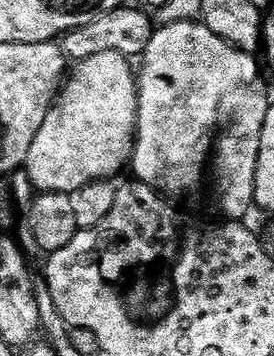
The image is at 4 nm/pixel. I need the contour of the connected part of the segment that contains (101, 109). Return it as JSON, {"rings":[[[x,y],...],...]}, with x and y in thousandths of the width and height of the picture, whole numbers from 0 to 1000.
{"rings":[[[358,143],[358,154],[303,160],[296,171],[274,174],[245,208],[241,225],[223,236],[201,284],[168,312],[168,334],[153,334],[153,357],[124,379],[109,402],[109,424],[95,424],[95,447],[80,466],[80,483],[102,497],[102,511],[117,520],[120,534],[164,542],[168,537],[212,537],[215,542],[263,542],[285,525],[299,525],[332,508],[372,508],[383,503],[420,500],[420,486],[438,472],[471,461],[482,438],[482,402],[496,379],[496,222],[489,194],[471,163],[453,160],[431,143]]]}

